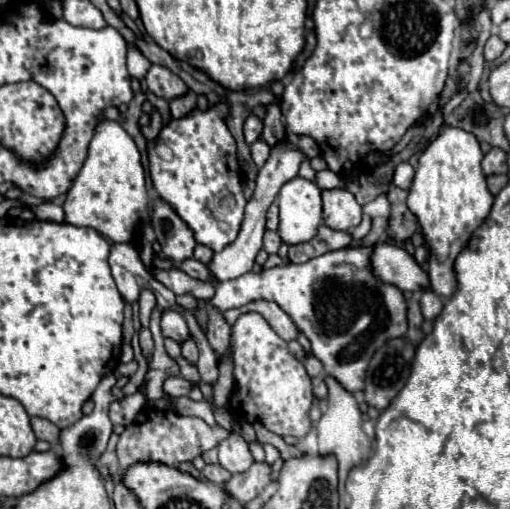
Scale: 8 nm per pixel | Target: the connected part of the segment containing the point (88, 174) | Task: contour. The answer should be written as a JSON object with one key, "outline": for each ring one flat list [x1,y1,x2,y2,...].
{"outline":[[105,119,95,129,95,135,89,143,89,155,67,193,63,209,65,221,71,225,93,227,113,243,133,241,135,225,149,215,149,197,145,189,141,155,119,121]]}

